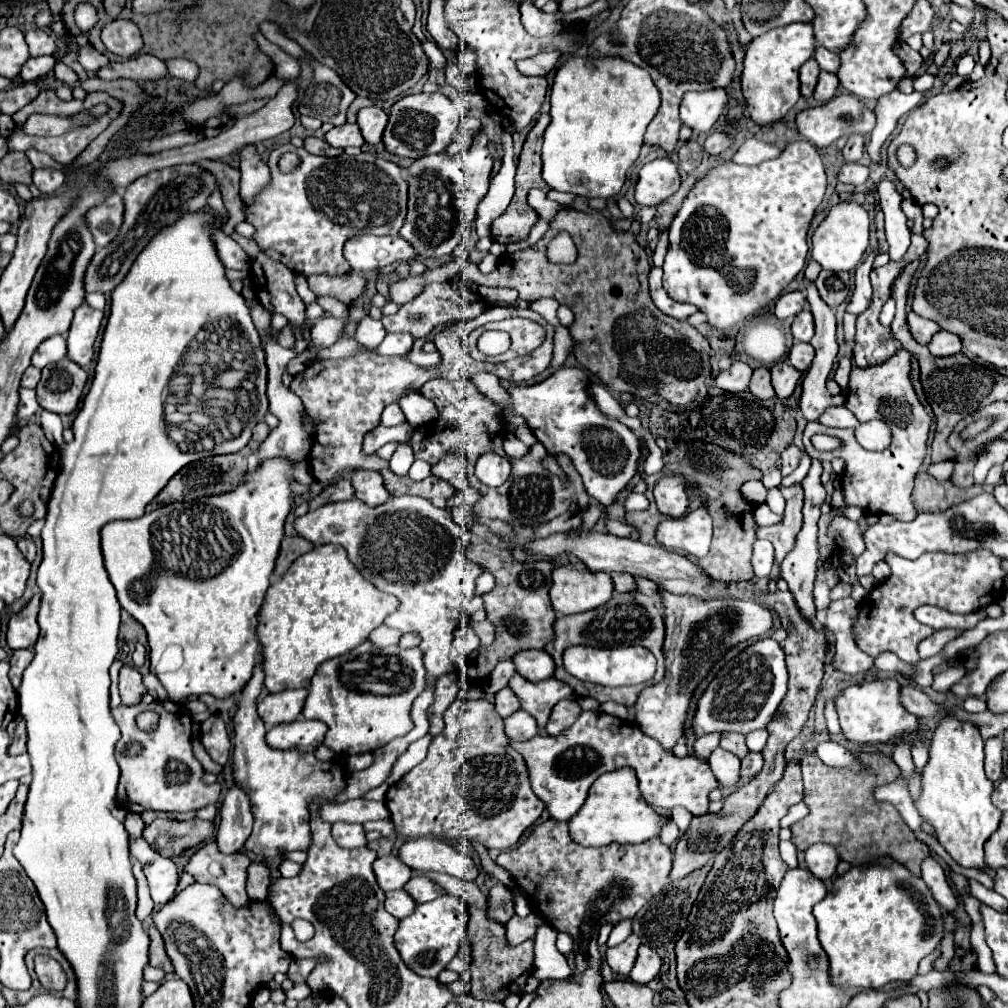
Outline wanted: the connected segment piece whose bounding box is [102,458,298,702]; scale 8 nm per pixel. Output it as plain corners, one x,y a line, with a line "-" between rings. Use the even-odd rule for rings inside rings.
270,458
266,462
260,462
254,470
246,472
242,482
234,490
230,490
228,494
200,498
200,502
204,506
198,506
198,502
172,502
172,504
166,504
150,514
144,514
142,518
116,520
116,522
110,522
102,528
102,554
104,554
104,564
108,570
110,582
114,584
114,588
118,592
120,606
146,628
148,644
150,644
150,672
160,680
160,684
168,692
170,700
176,702
176,700
188,698
190,694
212,694
214,698
220,698
220,700
236,698
242,692
242,688
246,686
246,680
250,680
250,674
256,666
256,652
258,652
258,642
256,642
258,610
264,602
264,594
270,586
270,574
274,572
274,566
276,566
280,542
284,536
284,520
292,510
290,482
294,480
292,472
296,470
296,464
298,462
286,462
286,458
-
232,530
236,530
240,538
232,538

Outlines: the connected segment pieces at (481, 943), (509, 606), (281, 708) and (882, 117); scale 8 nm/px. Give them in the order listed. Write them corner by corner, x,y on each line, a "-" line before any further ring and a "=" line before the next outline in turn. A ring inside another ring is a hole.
428,874
434,882
438,882
448,894
458,896
470,914
468,926
466,926
466,940
472,946
472,996
480,1000
490,1000
490,1002
504,1002
506,996
510,994
522,994
526,980
528,980
528,970
534,968
534,938
528,938
526,942
518,946
508,946
506,942
506,926
500,922
494,922
486,914
486,894
474,884
466,882
460,878
454,878
450,874
=
470,544
466,548
466,556
480,564
484,570
490,570
496,578
496,586
484,594
484,608
486,618
496,628
496,638
490,646
476,648
476,666
488,674
494,670
494,666
502,660
512,658
518,650
526,648
544,648
548,642
554,640
554,620
556,612
552,610
548,588
550,588
550,574
552,564
548,560
536,560
536,562
514,562
510,558
510,552
506,548
490,546
490,544
=
306,688
268,694
262,700
258,700
258,714
268,728
282,722
294,722
302,712
306,696
308,696
=
898,88
890,94
884,94
884,98
878,98
874,106
876,114
876,128
872,130
872,138
868,144
868,154
872,162
878,162
880,148
888,140
888,136
896,130
896,124
900,118
904,118
914,106
920,104
924,93
914,91
911,94
902,94

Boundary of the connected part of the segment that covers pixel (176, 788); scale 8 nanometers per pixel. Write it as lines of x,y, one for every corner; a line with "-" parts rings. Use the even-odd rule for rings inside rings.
152,702
138,706
120,706
112,710
116,724
122,730
120,740
114,746
116,762
120,766
118,804
128,812
160,810
160,812
188,812
202,806
216,804
220,786
206,786
202,782
204,768
192,752
192,720
190,714
174,702
-
144,710
160,714
160,724
154,732
142,732
136,728
136,716

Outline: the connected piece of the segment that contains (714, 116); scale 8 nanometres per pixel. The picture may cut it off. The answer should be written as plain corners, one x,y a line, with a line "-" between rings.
714,88
706,92
688,92
680,104
680,118
685,126
694,131
709,132
726,112
726,106
726,90

